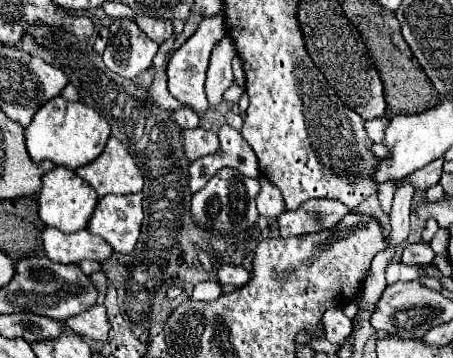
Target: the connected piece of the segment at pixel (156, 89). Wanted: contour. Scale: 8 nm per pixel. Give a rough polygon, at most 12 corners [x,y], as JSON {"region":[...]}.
{"region":[[175,38],[165,40],[153,60],[155,78],[147,88],[147,98],[175,112],[183,108],[167,90],[165,58]]}

